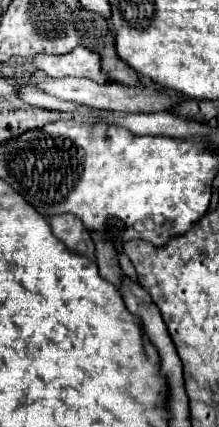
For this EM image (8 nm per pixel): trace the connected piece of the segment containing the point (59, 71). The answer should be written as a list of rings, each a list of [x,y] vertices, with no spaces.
[[[78,45],[72,53],[66,55],[46,55],[36,57],[26,63],[28,67],[40,67],[50,77],[88,77],[96,83],[110,83],[112,79],[102,73],[102,61],[96,51],[90,51],[84,45]]]

